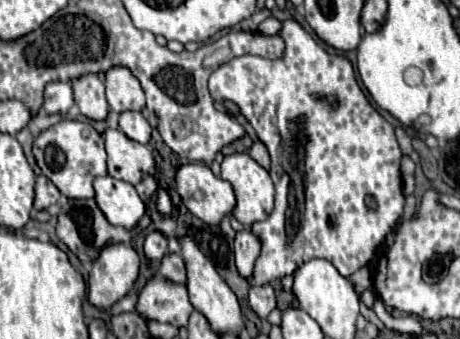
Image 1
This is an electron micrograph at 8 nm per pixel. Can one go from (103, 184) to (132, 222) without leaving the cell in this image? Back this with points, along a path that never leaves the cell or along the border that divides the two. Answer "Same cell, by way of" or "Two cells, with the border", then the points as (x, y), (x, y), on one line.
Same cell, by way of (105, 198), (123, 216)

